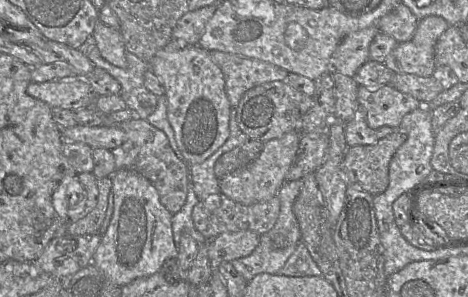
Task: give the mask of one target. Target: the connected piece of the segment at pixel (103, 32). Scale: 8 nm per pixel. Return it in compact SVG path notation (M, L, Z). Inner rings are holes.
M99 20L95 25L92 37L105 60L120 68L128 66L127 48L119 29L114 29Z

